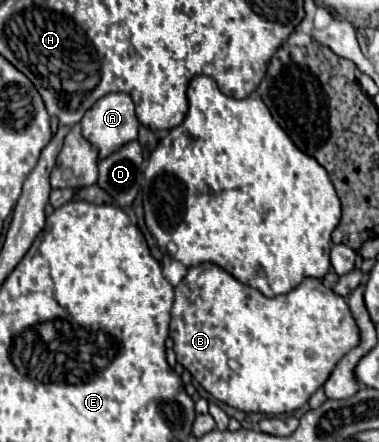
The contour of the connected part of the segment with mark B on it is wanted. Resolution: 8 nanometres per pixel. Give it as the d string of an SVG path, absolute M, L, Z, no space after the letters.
M203 262L195 268L189 268L187 276L181 280L181 284L175 288L175 302L173 302L173 310L171 310L171 338L175 342L173 350L177 354L177 362L191 372L191 376L211 394L215 396L219 402L225 402L237 410L243 412L263 412L263 414L285 414L285 412L293 412L297 408L301 408L323 384L325 380L331 376L333 368L337 366L339 358L343 358L343 354L347 354L347 350L355 348L359 344L359 328L355 324L355 318L345 302L343 296L335 294L329 286L323 284L323 280L319 278L305 278L299 286L295 286L291 292L275 296L275 298L265 298L259 290L245 286L241 282L237 282L229 272L225 272L223 268L219 268L217 264L211 262Z

